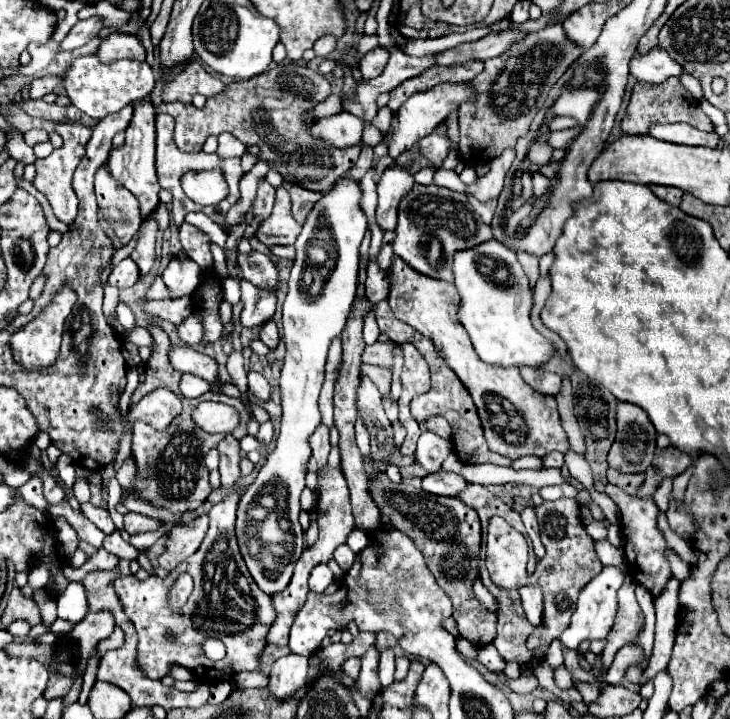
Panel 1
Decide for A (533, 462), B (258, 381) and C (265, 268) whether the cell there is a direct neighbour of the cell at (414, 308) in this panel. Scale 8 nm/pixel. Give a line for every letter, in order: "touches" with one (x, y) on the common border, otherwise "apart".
A: touches (528, 455)
B: apart
C: apart

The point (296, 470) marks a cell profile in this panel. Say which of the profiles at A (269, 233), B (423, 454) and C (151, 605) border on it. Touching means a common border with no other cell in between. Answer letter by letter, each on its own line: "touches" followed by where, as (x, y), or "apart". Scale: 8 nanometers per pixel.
A: touches (297, 235)
B: apart
C: touches (240, 552)

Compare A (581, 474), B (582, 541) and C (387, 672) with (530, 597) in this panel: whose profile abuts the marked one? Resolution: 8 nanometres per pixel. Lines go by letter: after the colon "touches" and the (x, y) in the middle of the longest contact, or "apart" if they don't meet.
A: apart
B: touches (542, 601)
C: apart

